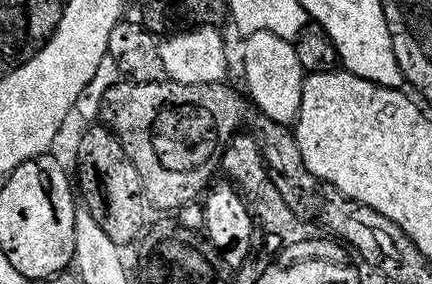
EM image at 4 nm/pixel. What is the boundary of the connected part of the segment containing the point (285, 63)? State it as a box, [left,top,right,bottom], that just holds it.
[243,30,306,123]

